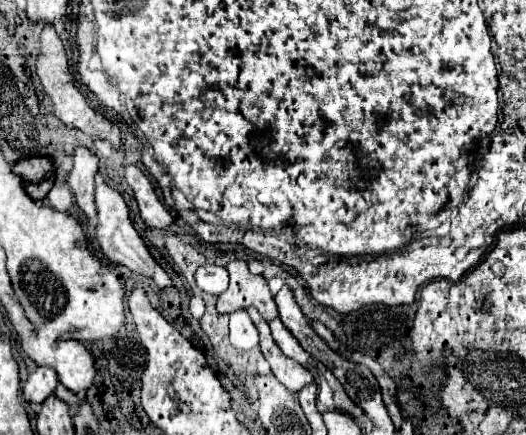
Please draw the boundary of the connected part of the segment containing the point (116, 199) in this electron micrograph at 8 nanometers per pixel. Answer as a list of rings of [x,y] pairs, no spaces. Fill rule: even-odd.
[[[95,176],[95,206],[97,206],[97,226],[95,226],[95,234],[97,234],[97,244],[101,248],[101,252],[117,264],[127,266],[129,270],[133,270],[135,274],[153,278],[161,288],[163,286],[171,286],[171,280],[167,276],[167,272],[153,260],[153,256],[149,254],[147,246],[143,244],[143,240],[139,238],[139,234],[135,232],[131,220],[129,220],[129,210],[125,206],[125,200],[119,192],[115,192],[113,188],[109,188],[101,176]]]

